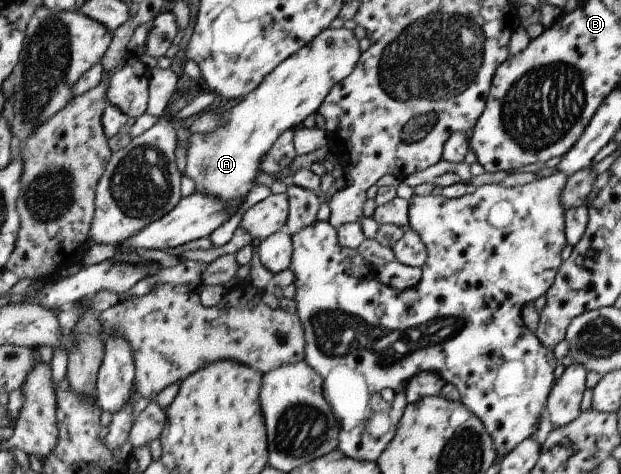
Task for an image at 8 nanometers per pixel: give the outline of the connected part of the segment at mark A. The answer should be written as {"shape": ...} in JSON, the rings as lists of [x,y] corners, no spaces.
{"shape":[[[343,27],[324,30],[324,33],[320,34],[311,45],[304,46],[299,53],[282,62],[276,68],[275,73],[268,74],[263,85],[252,90],[247,98],[226,103],[221,114],[224,124],[218,130],[210,132],[210,134],[198,132],[189,137],[184,177],[190,178],[194,182],[195,191],[222,198],[224,202],[228,202],[228,206],[232,206],[234,202],[242,204],[248,196],[252,184],[256,185],[254,180],[262,173],[260,164],[262,164],[264,156],[272,150],[272,146],[278,142],[278,138],[288,130],[296,130],[310,124],[313,115],[319,112],[327,100],[328,94],[331,94],[337,85],[351,77],[352,72],[359,65],[362,55],[360,40],[352,30]]]}

